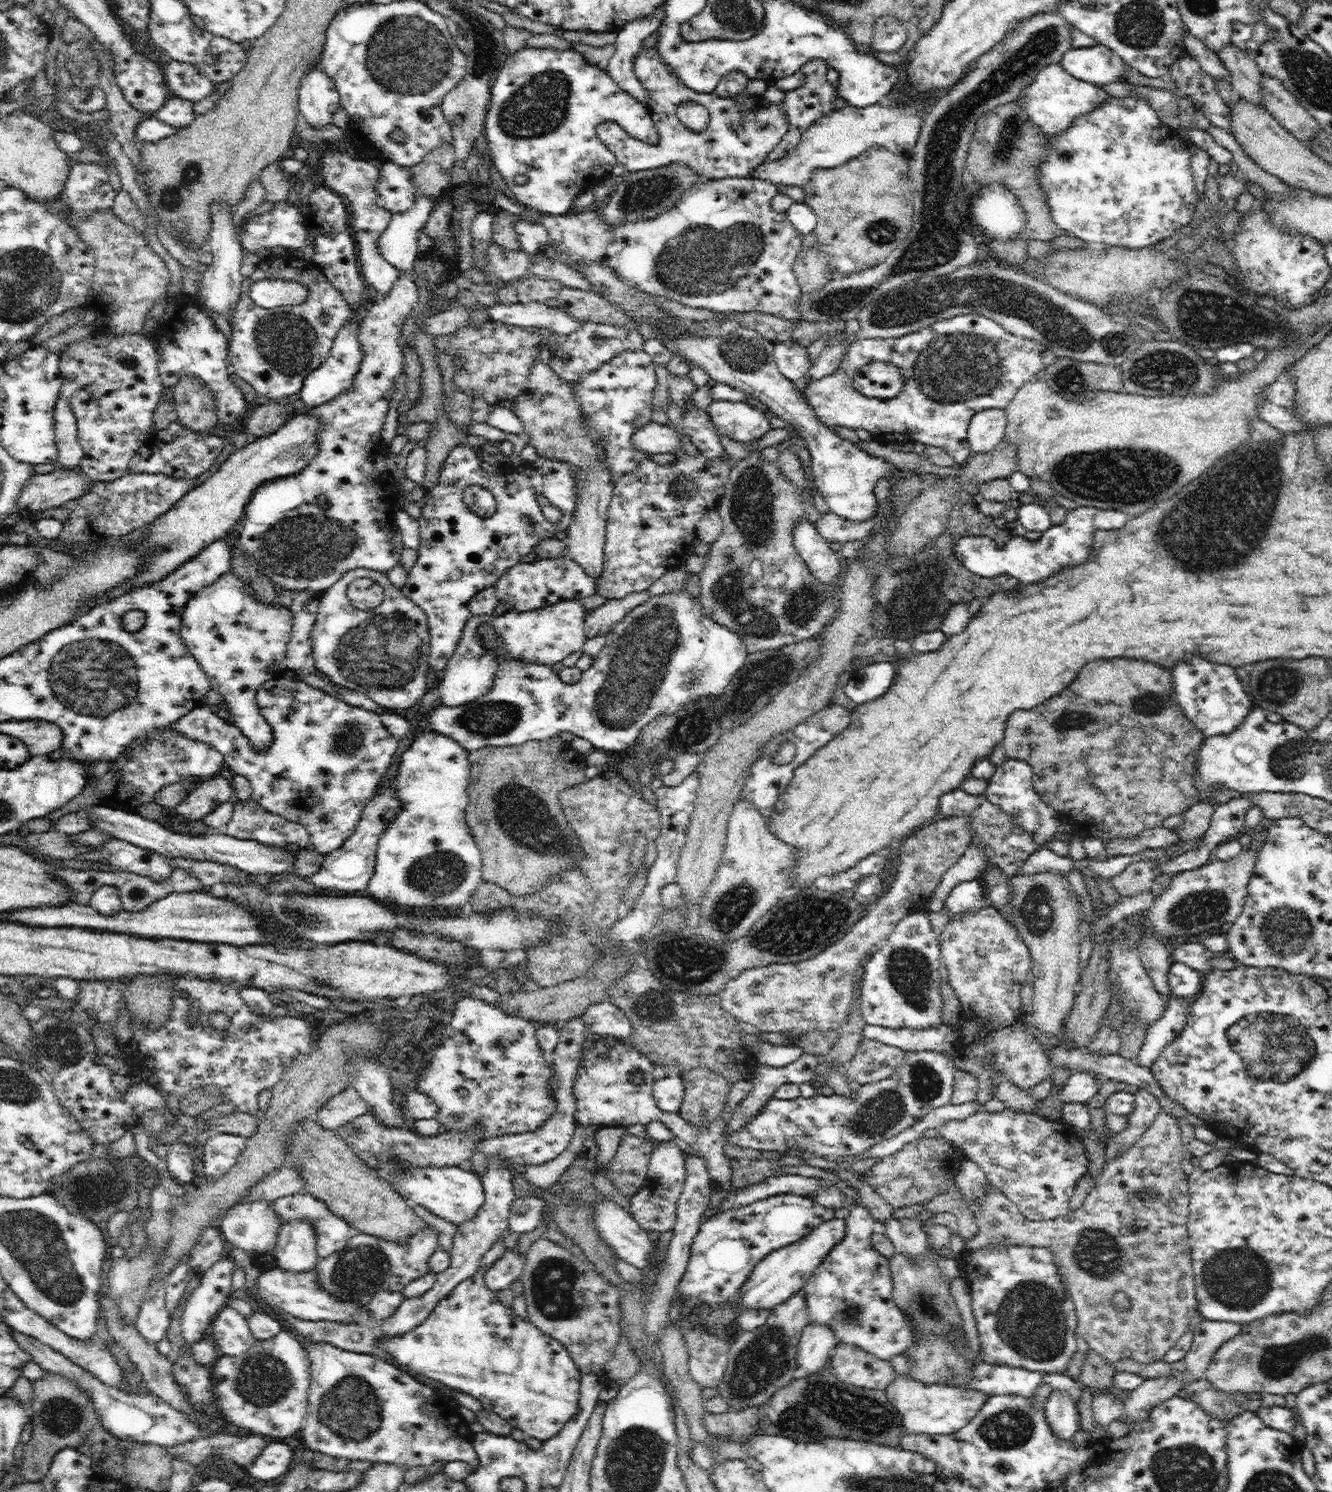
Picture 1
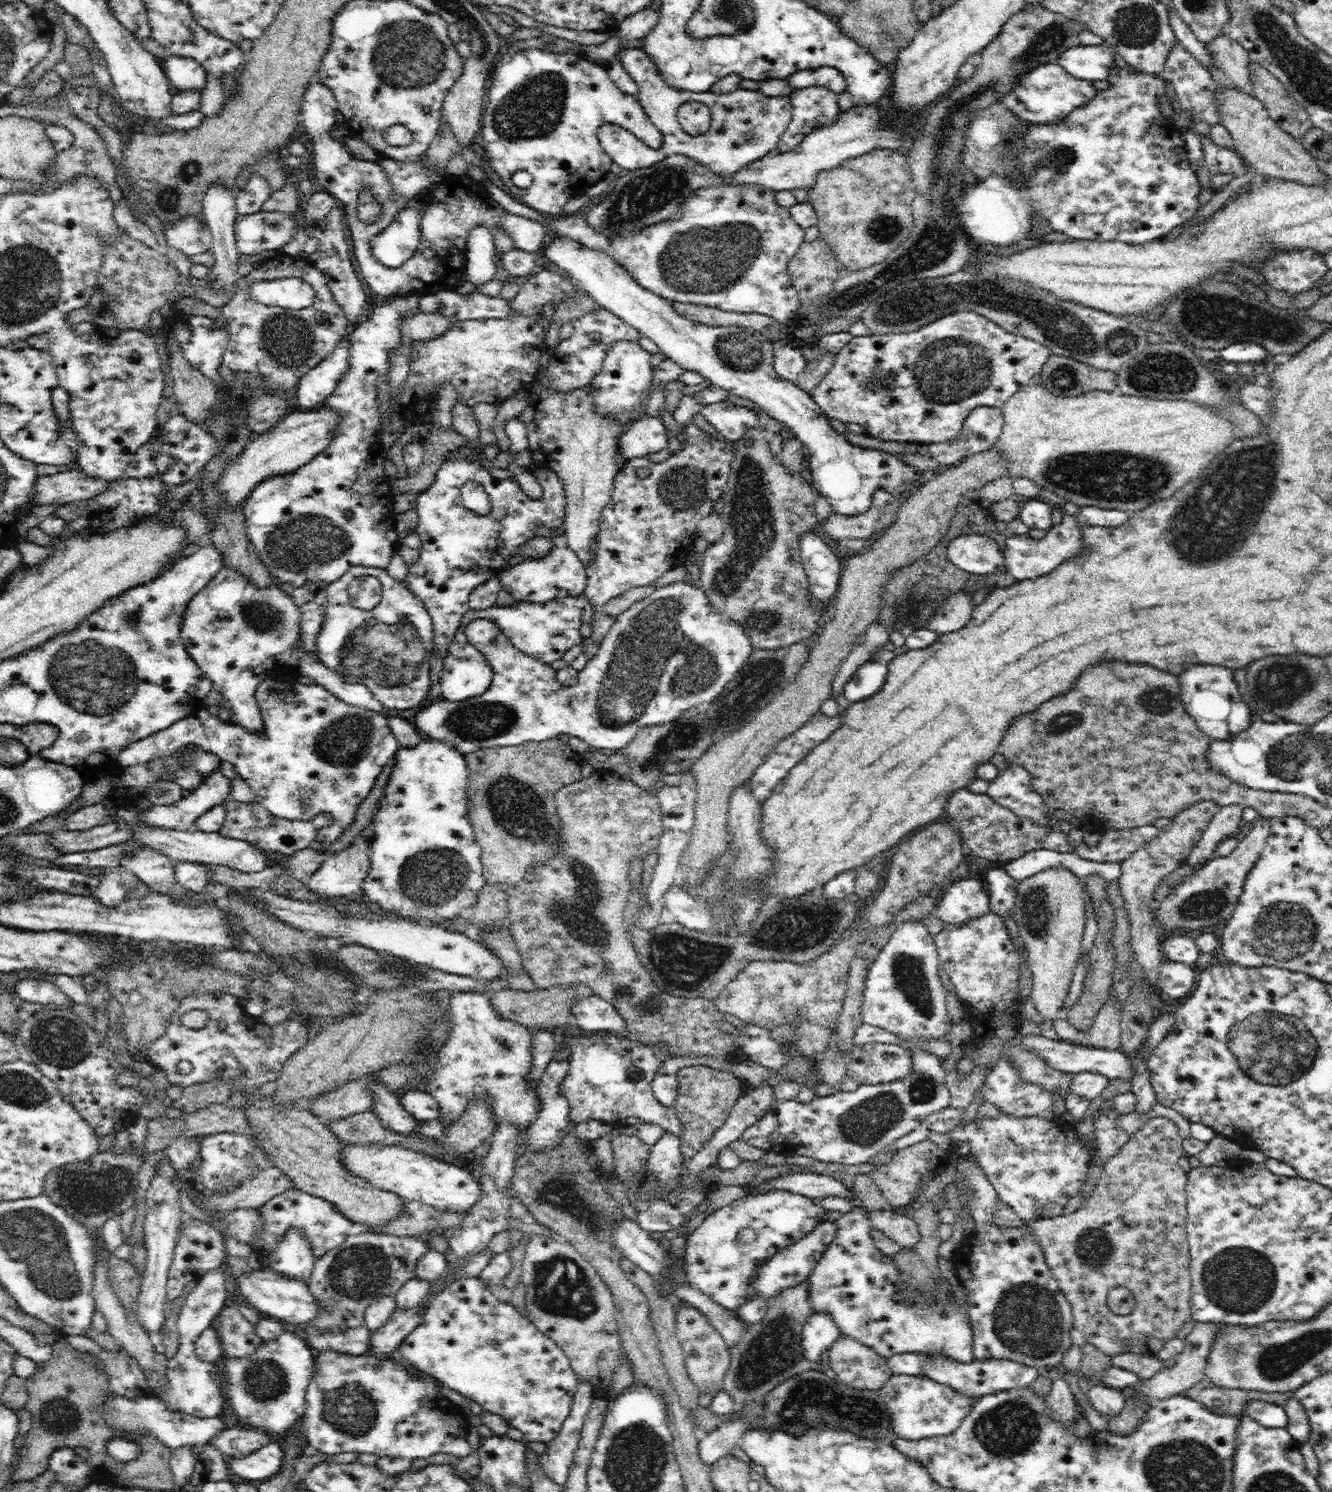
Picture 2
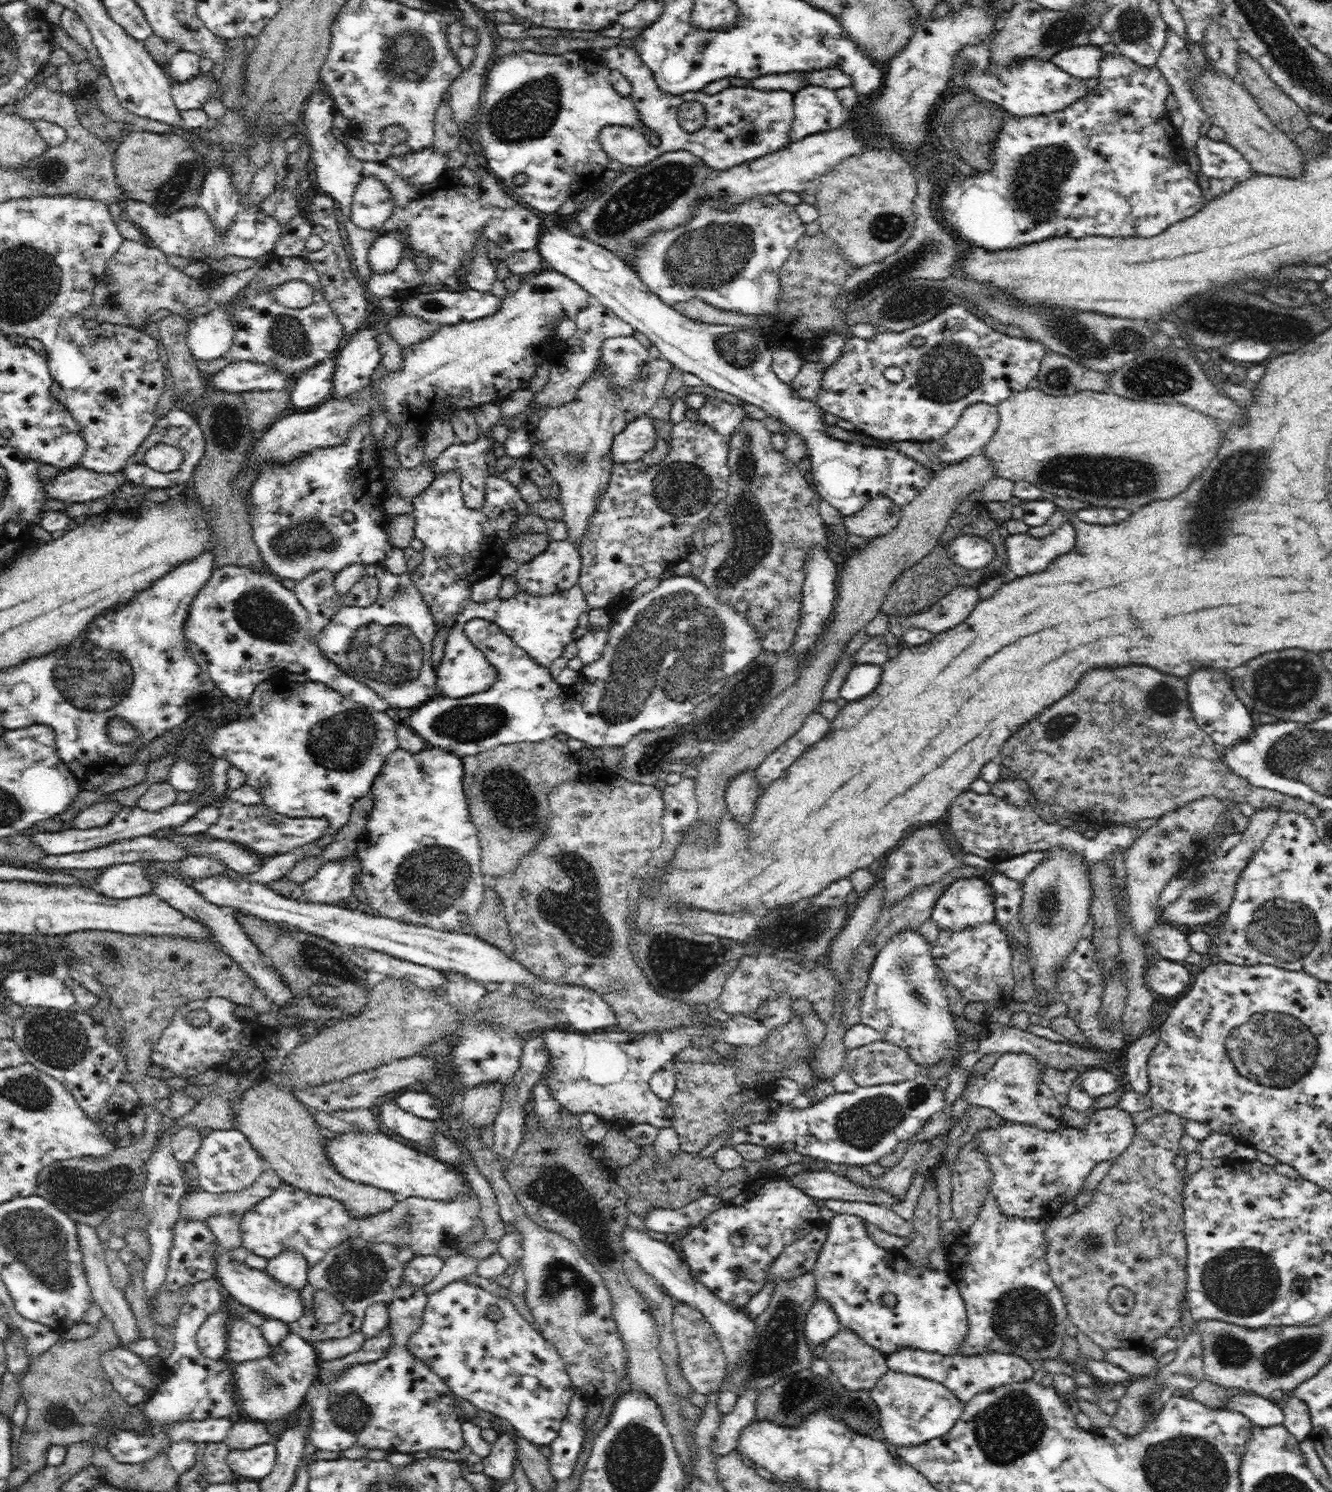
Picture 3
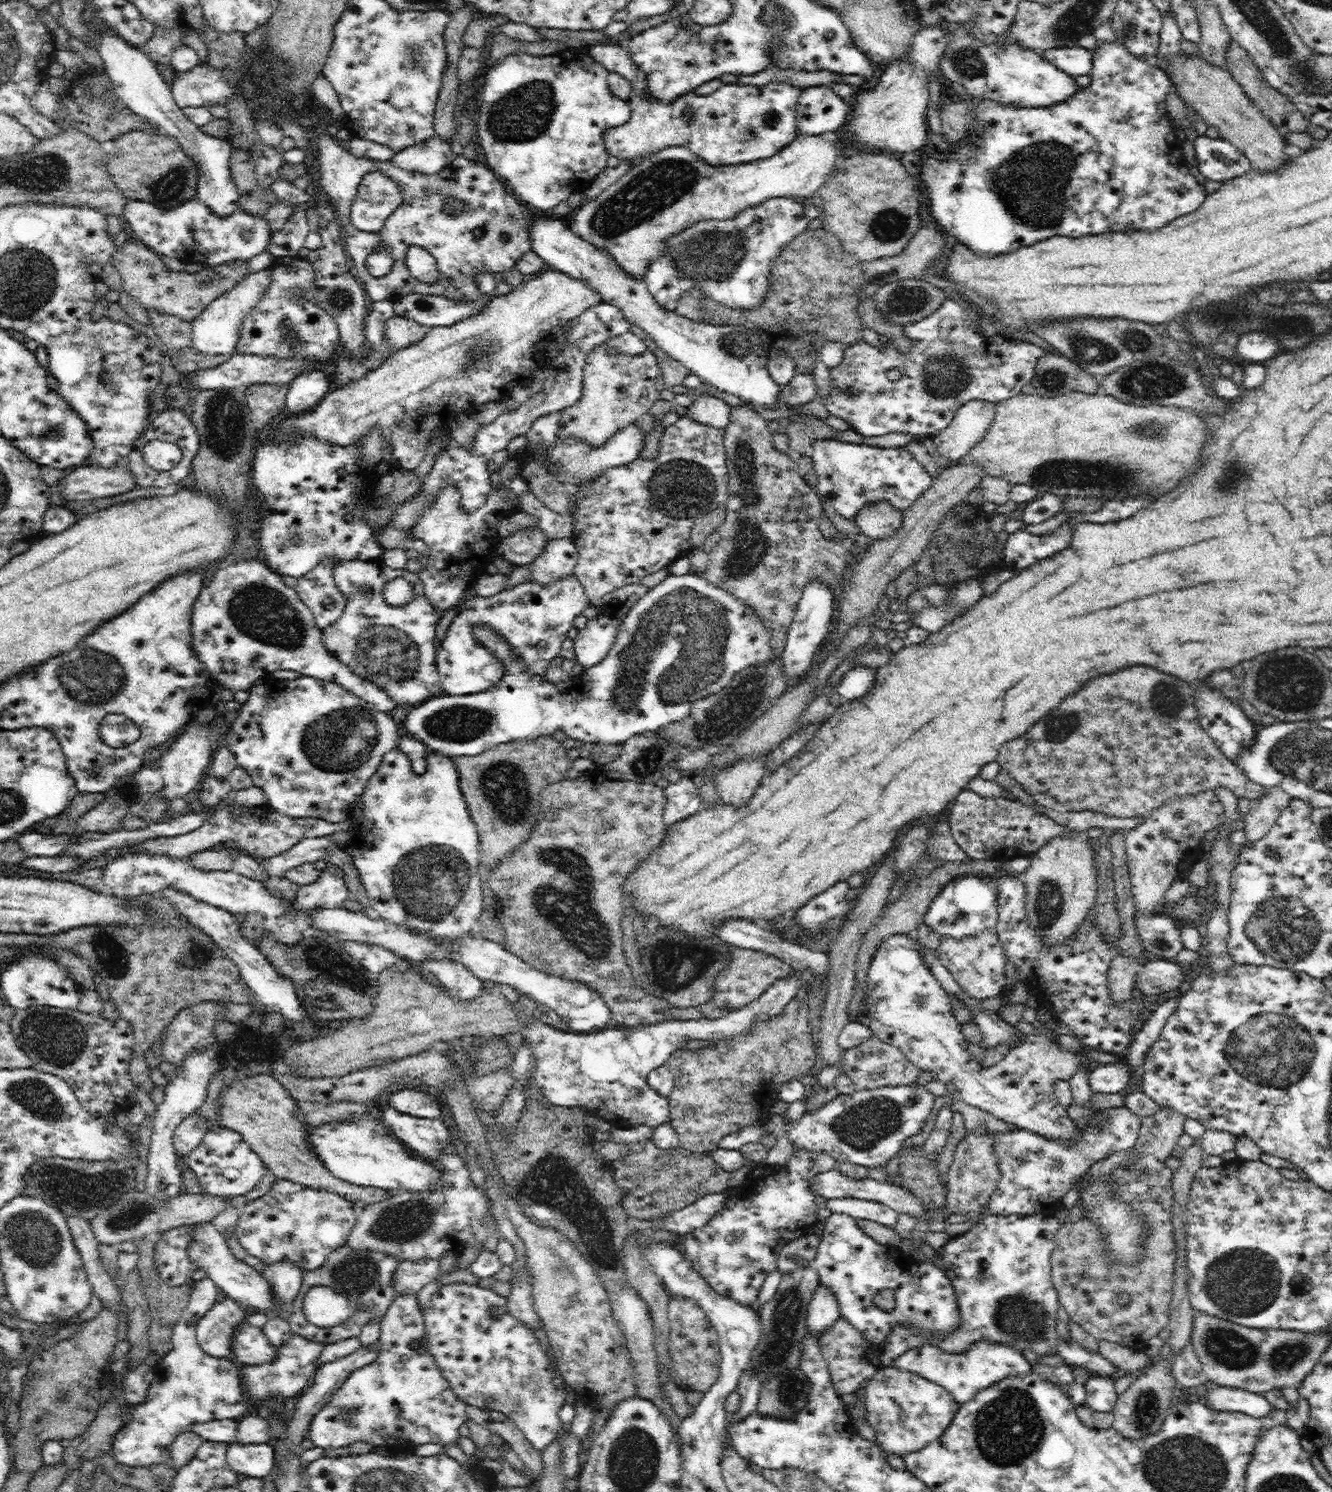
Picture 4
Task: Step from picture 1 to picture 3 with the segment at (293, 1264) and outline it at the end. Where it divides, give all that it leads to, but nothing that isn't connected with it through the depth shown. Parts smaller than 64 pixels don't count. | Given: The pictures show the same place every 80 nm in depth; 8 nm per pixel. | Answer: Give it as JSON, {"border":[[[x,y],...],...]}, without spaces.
{"border":[[[294,1249],[282,1251],[280,1255],[271,1258],[265,1268],[268,1275],[296,1291],[306,1286],[310,1265],[306,1257]]]}

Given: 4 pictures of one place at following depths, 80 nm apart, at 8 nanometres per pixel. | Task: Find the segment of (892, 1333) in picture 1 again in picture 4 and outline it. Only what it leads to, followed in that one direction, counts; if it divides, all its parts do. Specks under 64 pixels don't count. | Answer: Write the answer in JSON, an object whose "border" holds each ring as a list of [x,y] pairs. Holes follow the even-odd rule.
{"border":[[[832,1213],[825,1220],[820,1244],[813,1265],[819,1274],[819,1281],[833,1290],[838,1302],[841,1317],[847,1319],[865,1338],[874,1345],[884,1345],[888,1334],[896,1324],[911,1324],[919,1328],[924,1334],[942,1334],[950,1336],[951,1332],[960,1326],[960,1311],[958,1299],[954,1296],[954,1285],[942,1269],[934,1264],[919,1264],[911,1254],[901,1251],[900,1263],[894,1265],[886,1256],[887,1245],[880,1244],[858,1226],[857,1219],[850,1215]],[[884,1288],[890,1288],[894,1292],[896,1304],[889,1311],[880,1309],[874,1303],[874,1294]]]}

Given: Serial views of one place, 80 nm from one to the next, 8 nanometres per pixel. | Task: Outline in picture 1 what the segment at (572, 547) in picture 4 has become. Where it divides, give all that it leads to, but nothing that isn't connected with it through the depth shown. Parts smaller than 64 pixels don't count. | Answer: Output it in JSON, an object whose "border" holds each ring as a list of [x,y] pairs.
{"border":[[[564,552],[558,558],[543,558],[531,563],[518,563],[508,568],[496,582],[496,597],[506,604],[508,611],[536,611],[558,602],[574,600],[584,601],[584,598],[596,595],[595,579],[586,575],[585,570],[574,562],[574,559]]]}

